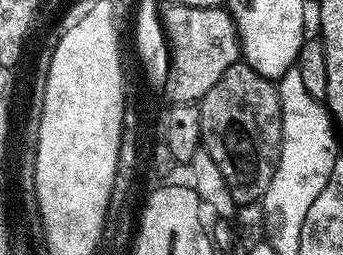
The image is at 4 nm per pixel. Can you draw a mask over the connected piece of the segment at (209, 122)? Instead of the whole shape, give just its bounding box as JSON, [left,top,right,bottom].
[200,60,282,204]

